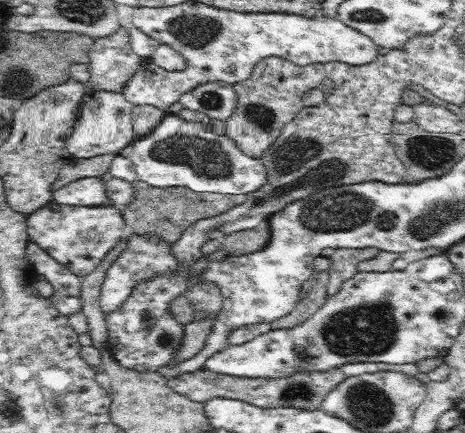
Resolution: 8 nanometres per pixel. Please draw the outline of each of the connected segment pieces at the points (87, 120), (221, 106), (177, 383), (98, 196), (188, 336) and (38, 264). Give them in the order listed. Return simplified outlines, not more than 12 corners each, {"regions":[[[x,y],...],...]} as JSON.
{"regions":[[[88,88],[64,138],[74,159],[135,142],[133,104]],[[227,81],[181,94],[178,104],[225,120],[237,106]],[[352,362],[326,373],[246,378],[206,368],[168,386],[196,402],[320,408],[352,376],[418,374],[416,363]],[[100,177],[56,190],[52,201],[74,207],[111,206]],[[218,317],[185,323],[178,355],[168,365],[196,356]],[[32,242],[33,276],[52,285],[50,300],[66,317],[81,314],[81,277]]]}

